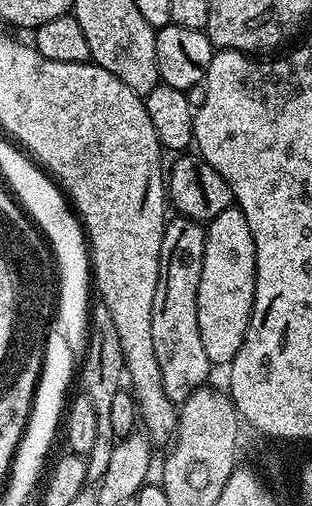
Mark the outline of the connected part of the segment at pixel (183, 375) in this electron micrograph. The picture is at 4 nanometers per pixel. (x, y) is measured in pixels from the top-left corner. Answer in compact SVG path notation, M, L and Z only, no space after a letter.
M169 218L164 224L158 285L152 302L150 337L154 341L154 357L158 357L158 369L162 373L162 387L166 389L166 397L170 397L170 401L174 404L183 405L199 387L209 382L208 374L214 371L214 364L206 357L206 348L202 345L202 333L198 329L198 281L202 277L204 264L206 227L203 222L194 219L175 218Z

